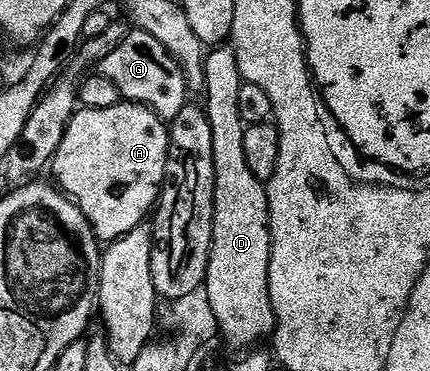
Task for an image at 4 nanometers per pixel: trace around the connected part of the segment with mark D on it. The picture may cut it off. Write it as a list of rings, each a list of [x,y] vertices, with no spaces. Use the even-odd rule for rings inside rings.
[[[217,46],[212,49],[205,57],[205,90],[203,93],[203,107],[207,118],[211,122],[211,150],[215,158],[215,194],[213,195],[213,241],[211,242],[211,254],[209,255],[209,265],[207,266],[207,274],[205,275],[205,283],[203,287],[210,298],[211,309],[214,310],[215,322],[217,323],[217,331],[223,337],[226,345],[234,344],[234,349],[249,350],[260,340],[268,341],[273,335],[273,331],[277,328],[277,315],[273,309],[271,302],[271,294],[269,293],[269,267],[271,266],[271,230],[269,229],[269,193],[266,185],[259,178],[255,178],[255,174],[251,174],[251,166],[247,166],[247,153],[243,151],[243,134],[245,133],[246,124],[243,118],[239,118],[239,90],[243,81],[239,74],[239,62],[235,58],[232,47]]]

